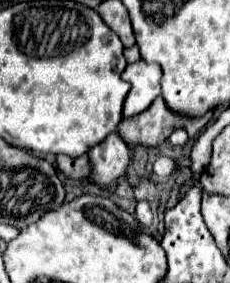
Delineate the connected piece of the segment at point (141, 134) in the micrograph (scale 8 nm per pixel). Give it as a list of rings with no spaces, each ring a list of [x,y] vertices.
[[[157,96],[145,112],[125,118],[121,122],[121,138],[133,146],[137,144],[155,146],[165,142],[175,128],[195,128],[195,136],[197,136],[211,122],[211,118],[213,118],[213,110],[203,116],[177,114],[167,108],[163,96]]]

